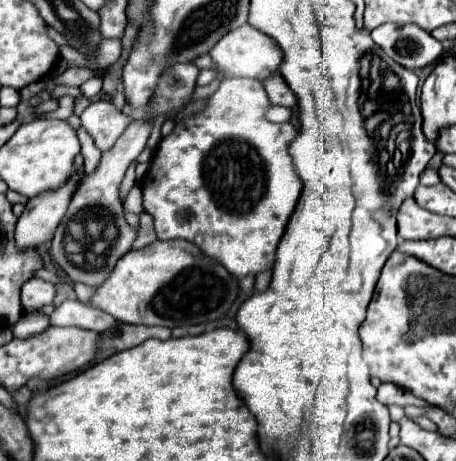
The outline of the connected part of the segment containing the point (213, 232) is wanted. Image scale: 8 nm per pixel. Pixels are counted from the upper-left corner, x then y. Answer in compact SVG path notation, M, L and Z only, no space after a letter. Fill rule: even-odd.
M225 79L203 113L175 121L175 129L159 143L153 167L143 179L143 209L155 219L157 239L185 239L197 245L203 255L221 263L237 281L273 269L275 249L301 195L301 181L287 155L289 141L297 135L297 129L291 123L267 121L263 113L269 105L261 81Z

